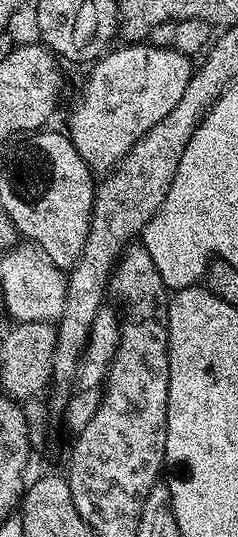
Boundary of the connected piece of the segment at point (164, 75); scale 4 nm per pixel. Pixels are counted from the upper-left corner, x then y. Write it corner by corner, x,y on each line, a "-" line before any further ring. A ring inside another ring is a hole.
130,42
125,46
127,48
115,47
107,51
106,55
89,69
90,77
82,88
82,97
70,112
70,140
76,146
80,158
84,158
90,171
95,174
113,172
136,146
141,136
152,130
164,118
168,118
168,113
176,107
176,102
184,98
184,86
188,86
192,75
191,57
174,51
173,47
158,48
149,42

